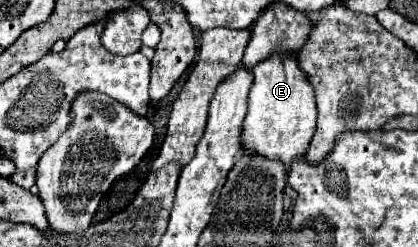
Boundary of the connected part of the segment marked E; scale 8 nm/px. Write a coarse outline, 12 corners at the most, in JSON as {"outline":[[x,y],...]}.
{"outline":[[285,52],[253,68],[245,156],[307,154],[315,96]]}

